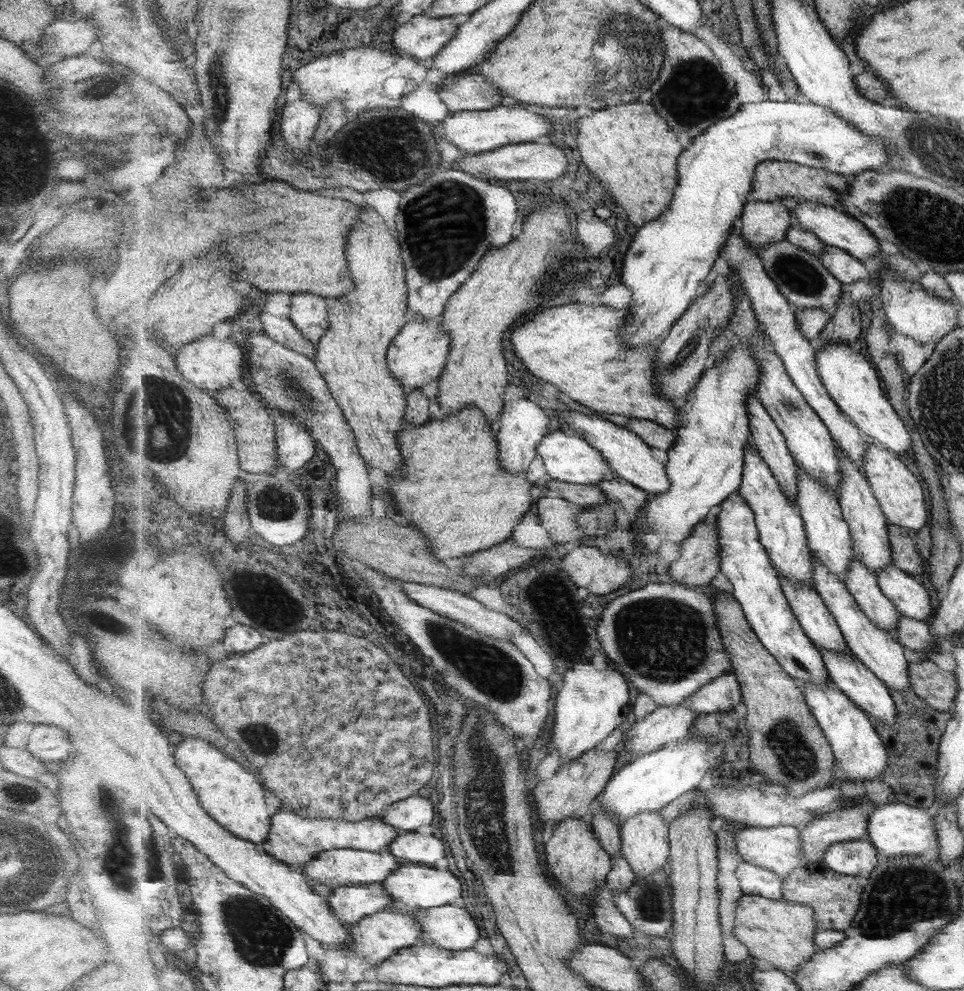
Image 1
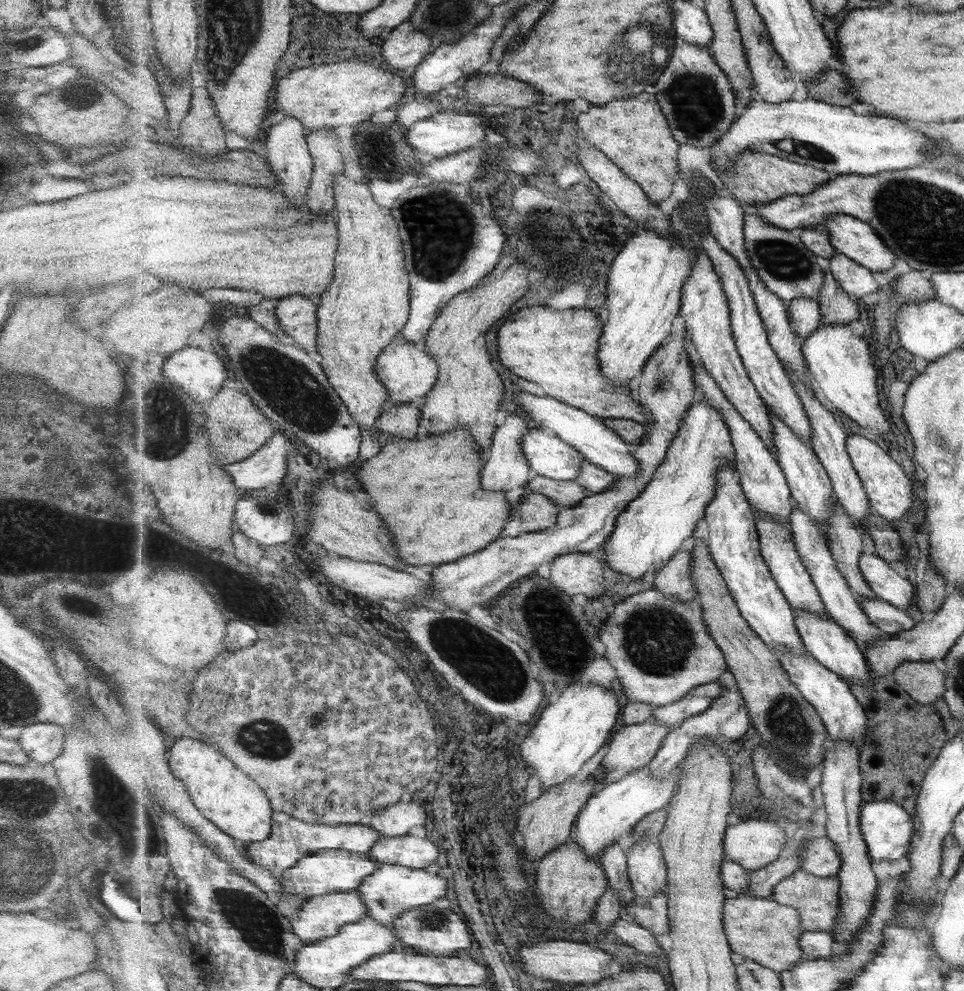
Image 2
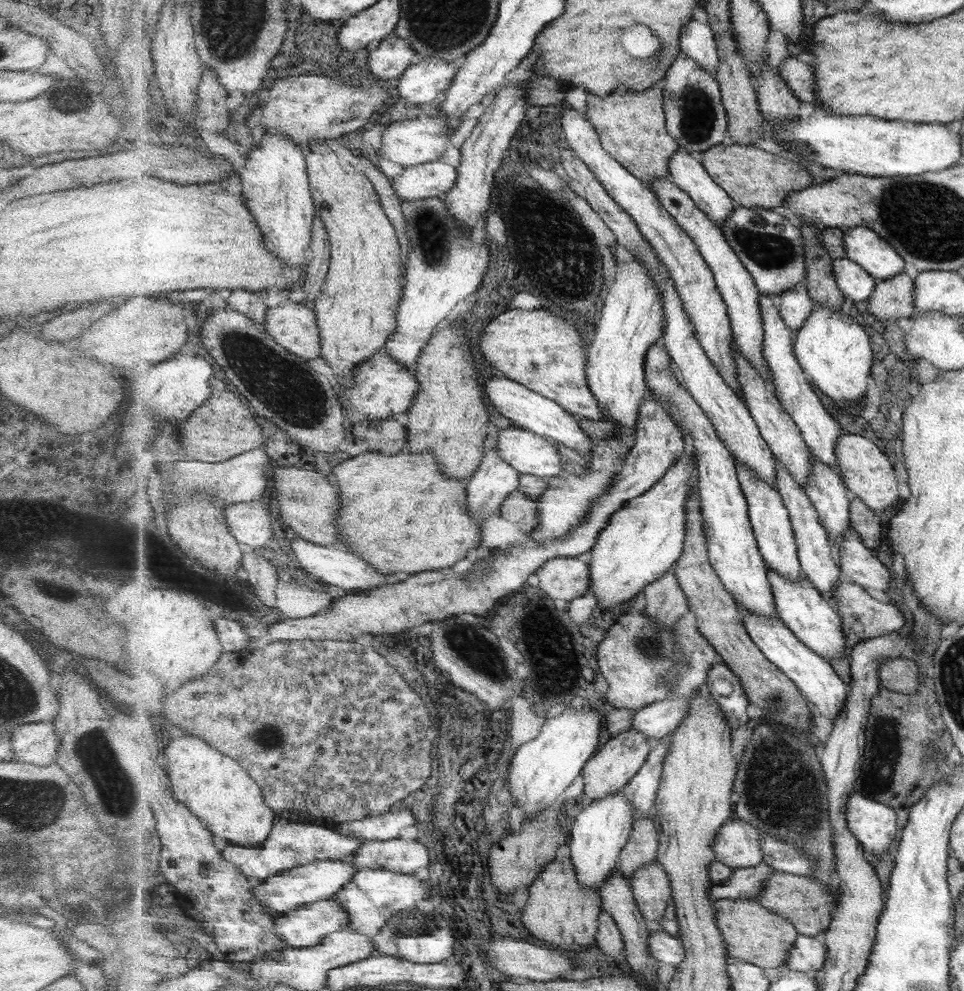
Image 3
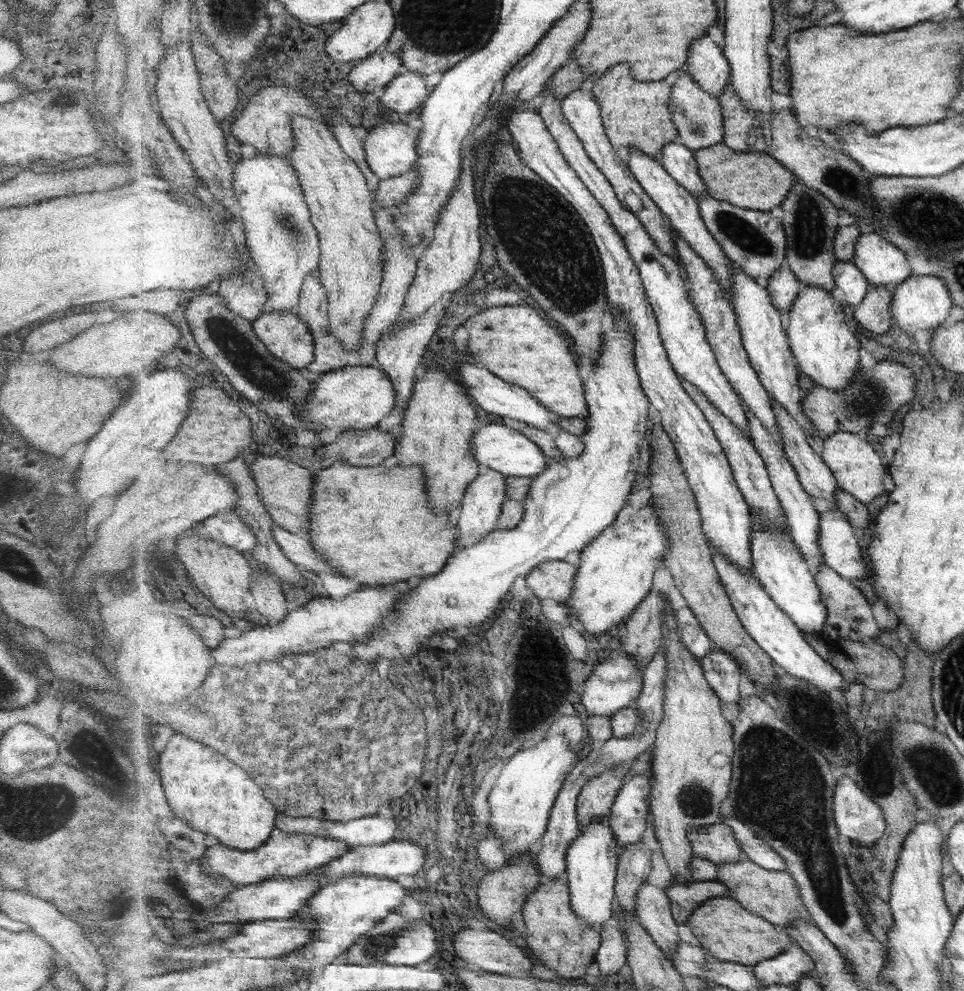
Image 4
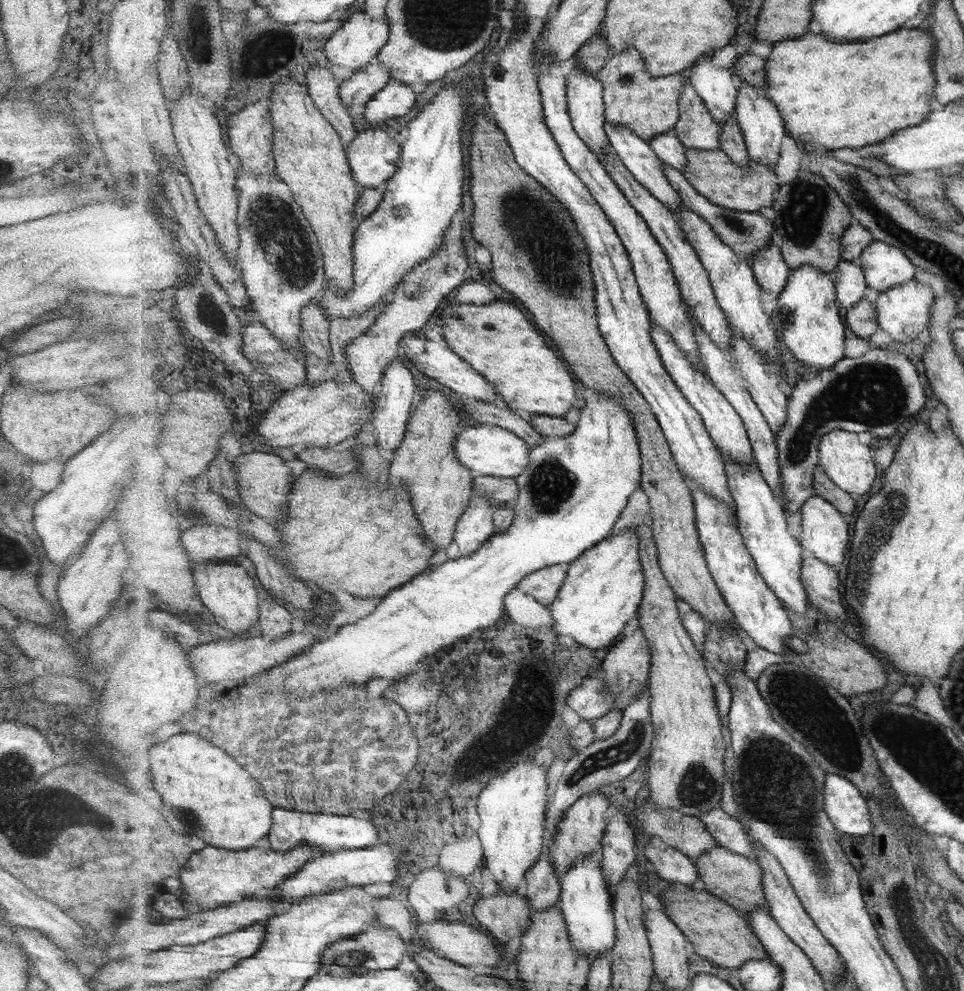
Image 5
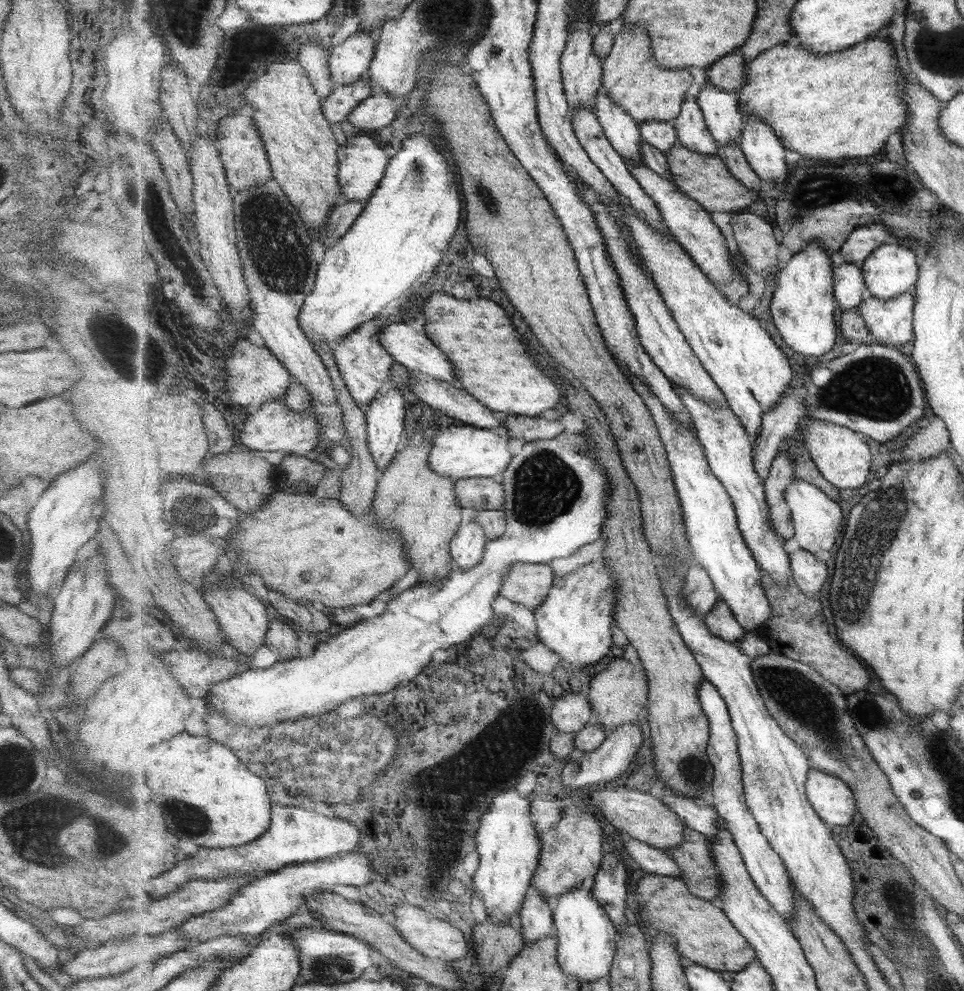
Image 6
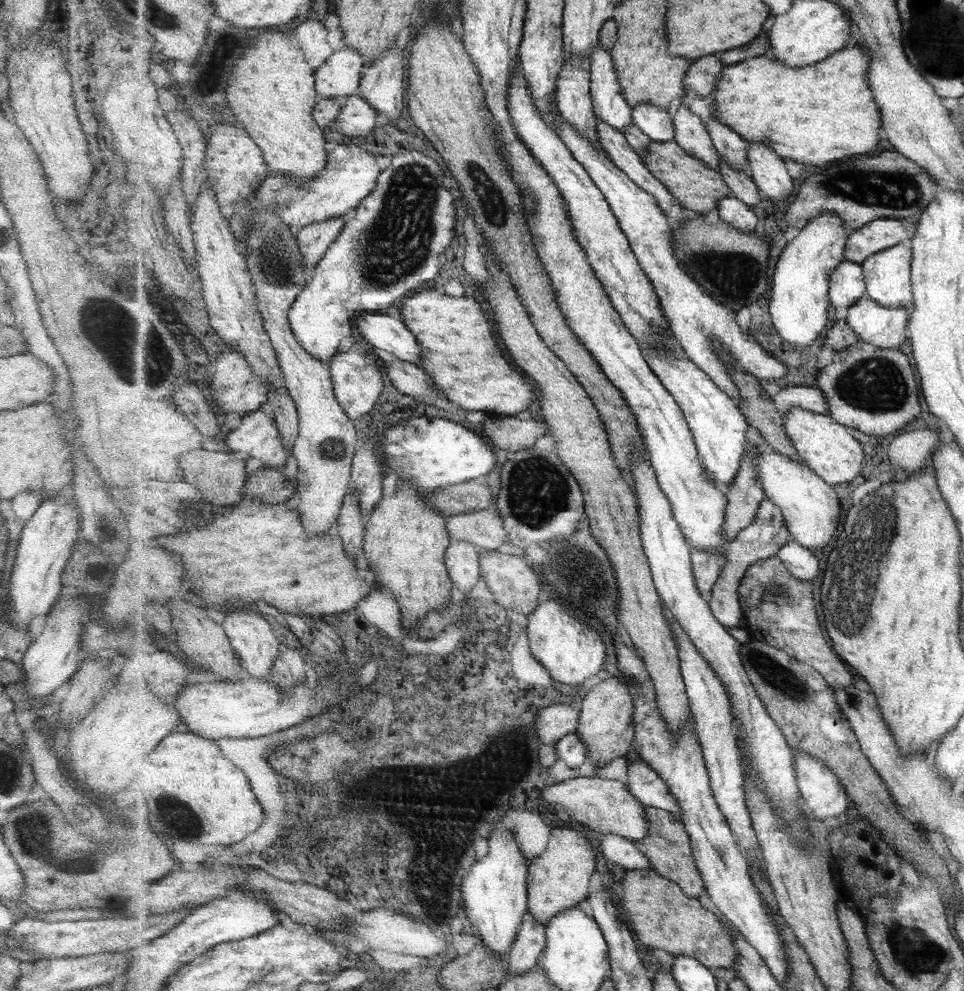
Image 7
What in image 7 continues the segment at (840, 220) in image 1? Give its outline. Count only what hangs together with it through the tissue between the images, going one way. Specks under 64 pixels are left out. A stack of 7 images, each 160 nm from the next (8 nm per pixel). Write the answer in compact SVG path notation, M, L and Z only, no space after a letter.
M909 243L892 246L870 256L863 264L864 275L868 285L866 297L876 301L883 307L908 309L914 304L912 287L912 247Z

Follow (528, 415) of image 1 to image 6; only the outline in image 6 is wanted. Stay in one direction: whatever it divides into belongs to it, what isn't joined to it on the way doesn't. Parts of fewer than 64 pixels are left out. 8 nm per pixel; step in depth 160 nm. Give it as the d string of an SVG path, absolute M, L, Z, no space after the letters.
M467 519L453 537L450 550L461 570L472 570L484 559L488 535L480 522Z

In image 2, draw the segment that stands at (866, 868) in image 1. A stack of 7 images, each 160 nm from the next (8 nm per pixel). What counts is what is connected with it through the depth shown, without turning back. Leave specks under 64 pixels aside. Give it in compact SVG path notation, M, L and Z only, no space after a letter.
M828 837L809 839L800 852L801 869L819 878L838 876L842 860L835 843Z

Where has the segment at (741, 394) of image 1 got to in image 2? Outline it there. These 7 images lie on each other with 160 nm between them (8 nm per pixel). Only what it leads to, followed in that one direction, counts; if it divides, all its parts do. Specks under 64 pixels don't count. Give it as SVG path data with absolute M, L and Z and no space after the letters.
M695 402L685 415L680 432L673 445L669 447L667 458L657 468L654 477L649 481L638 499L629 503L628 509L617 517L616 529L611 538L604 544L606 566L618 573L626 574L631 579L641 579L657 562L667 563L679 553L683 542L693 536L697 522L705 518L708 504L716 497L716 474L723 467L733 466L736 451L732 443L732 431L728 423L708 402Z

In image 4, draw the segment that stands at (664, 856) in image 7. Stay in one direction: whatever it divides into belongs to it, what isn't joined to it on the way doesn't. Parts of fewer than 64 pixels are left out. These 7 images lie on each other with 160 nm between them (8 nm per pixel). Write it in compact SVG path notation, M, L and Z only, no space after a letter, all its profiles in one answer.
M749 858L737 862L719 863L718 880L728 886L725 897L736 899L753 914L761 915L775 926L788 929L796 922L813 922L812 914L800 895L800 887L790 872L767 870Z

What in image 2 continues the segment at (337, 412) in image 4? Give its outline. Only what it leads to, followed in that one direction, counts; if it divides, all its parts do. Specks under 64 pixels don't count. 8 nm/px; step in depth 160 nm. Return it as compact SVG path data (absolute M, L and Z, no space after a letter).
M399 337L380 354L376 362L376 375L388 387L389 400L384 410L388 411L397 405L418 403L417 398L428 395L436 385L439 373L439 363L428 353L424 343L406 342L406 339Z

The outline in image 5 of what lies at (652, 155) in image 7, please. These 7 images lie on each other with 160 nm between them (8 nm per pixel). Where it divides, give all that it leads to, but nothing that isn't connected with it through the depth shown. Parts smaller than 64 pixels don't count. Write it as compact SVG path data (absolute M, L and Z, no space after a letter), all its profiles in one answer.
M687 147L689 166L684 172L687 181L695 187L699 194L705 196L713 204L755 212L763 206L772 208L776 200L776 192L781 188L781 179L777 177L776 164L757 163L749 160L747 166L738 166L724 150L699 150Z

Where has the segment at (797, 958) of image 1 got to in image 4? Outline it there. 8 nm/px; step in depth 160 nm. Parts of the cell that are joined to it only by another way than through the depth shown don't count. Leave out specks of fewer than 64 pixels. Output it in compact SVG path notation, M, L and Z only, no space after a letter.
M713 897L696 907L686 924L700 944L719 960L753 965L775 958L794 944L786 928L773 925L761 915L753 914L736 899Z

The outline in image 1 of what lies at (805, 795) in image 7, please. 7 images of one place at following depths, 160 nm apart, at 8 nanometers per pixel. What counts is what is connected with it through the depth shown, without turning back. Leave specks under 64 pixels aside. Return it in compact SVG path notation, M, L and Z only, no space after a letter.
M887 802L876 806L870 814L868 835L872 843L878 847L880 855L889 857L925 855L929 848L939 849L940 846L932 809L917 808L902 802Z

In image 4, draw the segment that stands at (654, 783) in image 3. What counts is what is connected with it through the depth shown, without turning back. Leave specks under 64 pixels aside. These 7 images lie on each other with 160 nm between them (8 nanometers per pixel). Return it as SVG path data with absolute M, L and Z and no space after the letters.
M648 770L628 780L608 815L617 844L623 847L635 844L647 830L652 797L652 775Z

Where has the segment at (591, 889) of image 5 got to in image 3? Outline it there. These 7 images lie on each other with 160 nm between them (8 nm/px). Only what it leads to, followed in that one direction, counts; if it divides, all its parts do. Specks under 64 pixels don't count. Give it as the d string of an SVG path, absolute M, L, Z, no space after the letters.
M623 791L582 806L572 822L569 847L577 878L583 886L594 886L600 890L600 887L612 877L619 864L621 851L629 842L636 821L635 809L629 801L629 796L623 795Z

